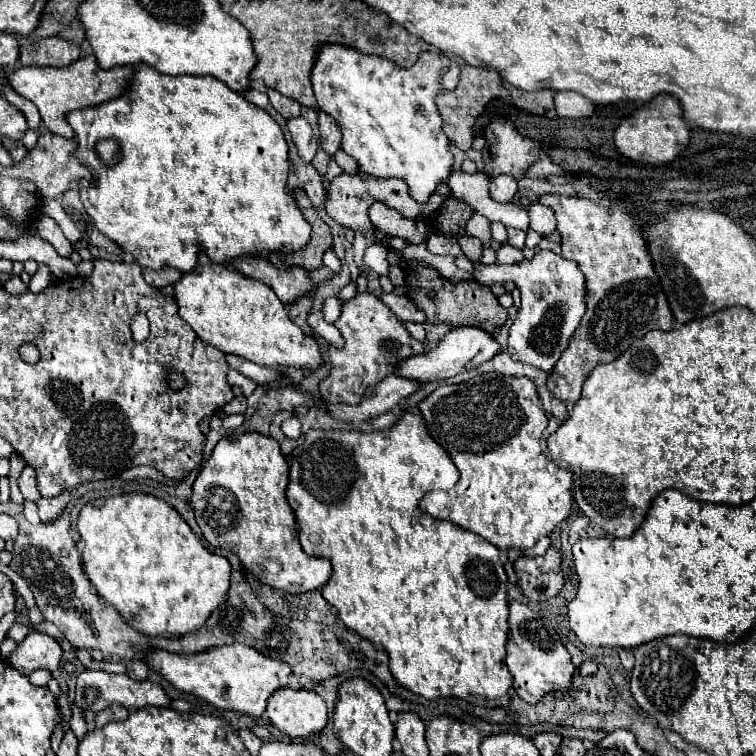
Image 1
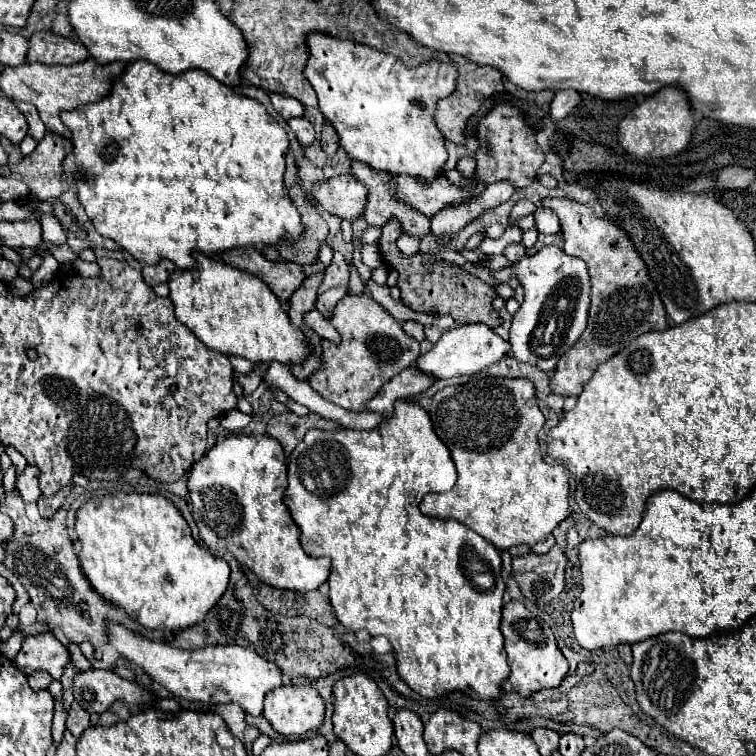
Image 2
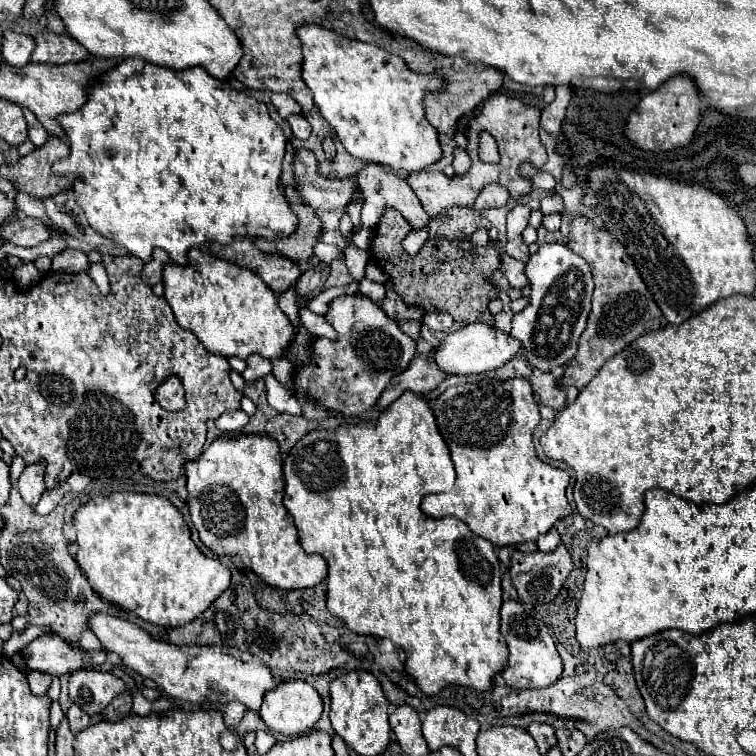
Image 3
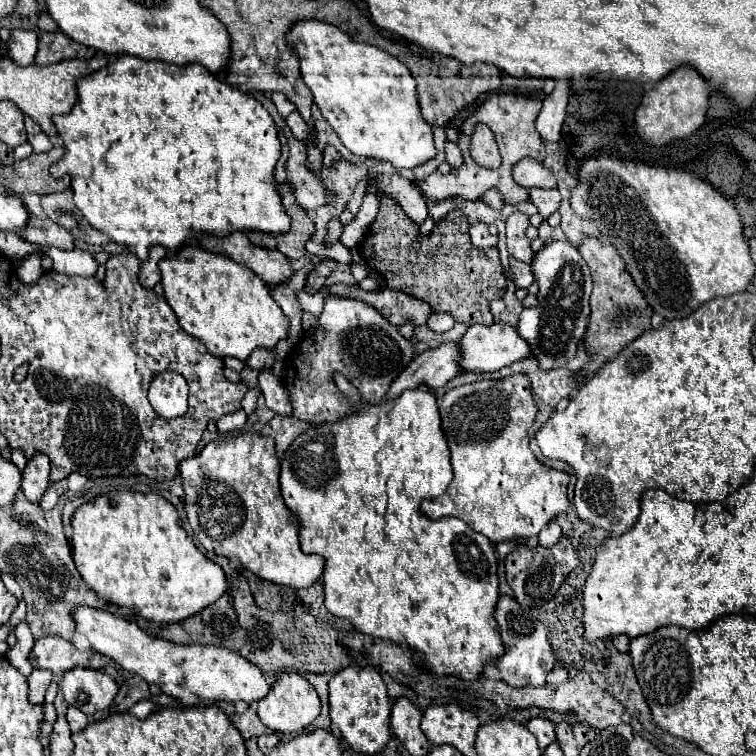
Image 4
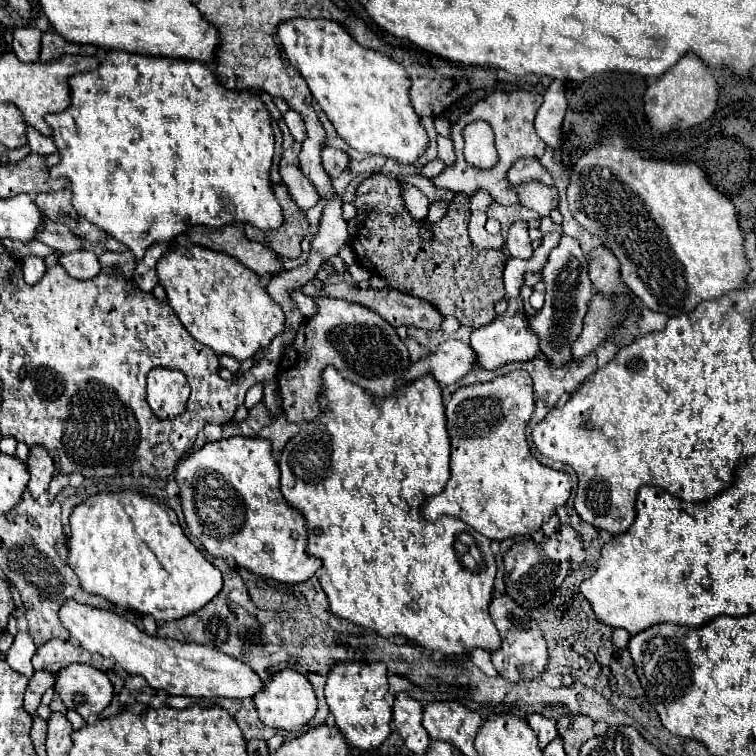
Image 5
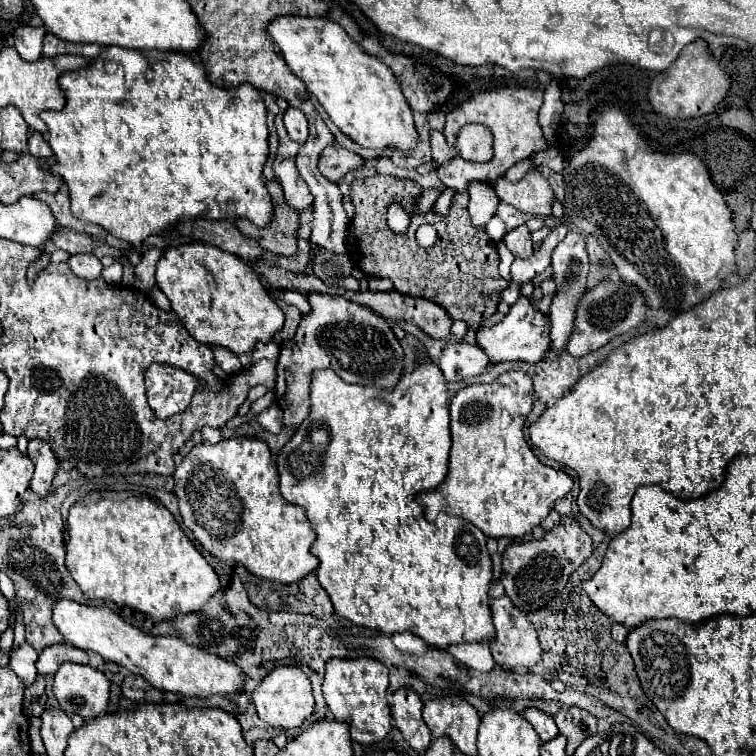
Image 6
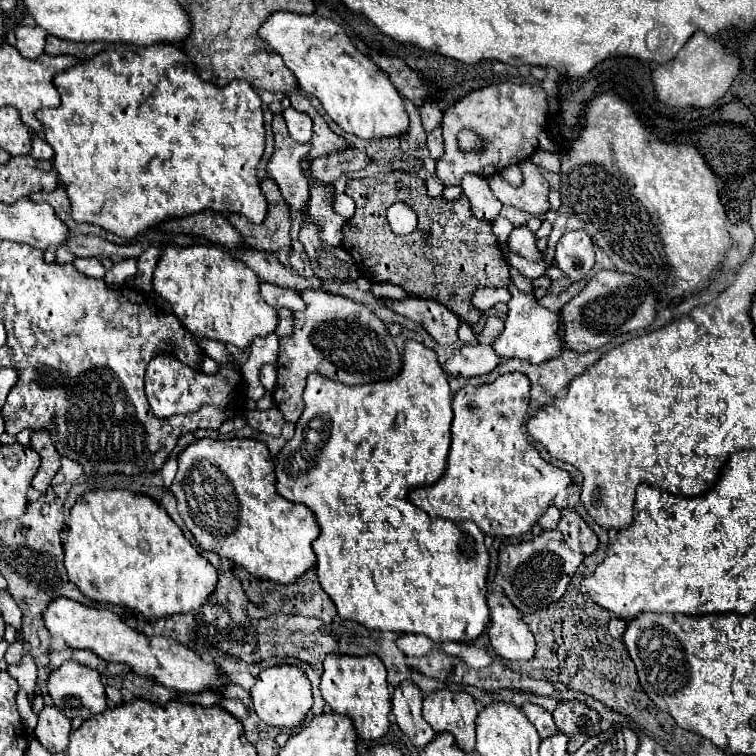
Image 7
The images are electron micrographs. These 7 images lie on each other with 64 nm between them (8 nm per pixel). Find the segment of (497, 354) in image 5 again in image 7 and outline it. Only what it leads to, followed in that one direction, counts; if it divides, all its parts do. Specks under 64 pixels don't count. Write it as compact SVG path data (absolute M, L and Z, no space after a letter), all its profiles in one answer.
M512 280L508 290L510 290L510 300L508 300L510 312L504 320L504 332L492 344L496 354L500 354L502 358L522 358L528 360L530 364L540 364L548 358L560 356L560 352L564 352L564 338L560 336L560 316L540 306L534 292L518 290L512 284Z

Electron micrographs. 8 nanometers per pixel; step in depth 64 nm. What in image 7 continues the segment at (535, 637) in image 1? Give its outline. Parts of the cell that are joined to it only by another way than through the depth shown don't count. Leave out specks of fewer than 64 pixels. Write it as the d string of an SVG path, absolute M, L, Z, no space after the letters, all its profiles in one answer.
M488 592L490 608L488 638L496 654L508 660L530 660L534 656L534 636L522 620L522 614L512 608L502 592Z

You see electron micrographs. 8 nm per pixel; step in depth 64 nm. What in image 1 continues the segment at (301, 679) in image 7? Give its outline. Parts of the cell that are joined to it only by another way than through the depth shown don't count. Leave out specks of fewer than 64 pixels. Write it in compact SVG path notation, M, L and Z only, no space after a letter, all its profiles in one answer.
M304 688L276 690L268 698L266 714L272 726L292 740L312 736L320 732L328 722L324 700L314 690Z

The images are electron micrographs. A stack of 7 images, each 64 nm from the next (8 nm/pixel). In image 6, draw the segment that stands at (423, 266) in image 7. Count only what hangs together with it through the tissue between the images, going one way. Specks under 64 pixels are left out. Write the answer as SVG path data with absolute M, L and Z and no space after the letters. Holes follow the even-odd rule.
M374 174L350 184L350 198L356 212L346 234L348 256L366 276L390 278L398 292L432 300L454 320L464 320L470 328L478 330L482 320L496 312L498 292L508 288L508 280L504 280L498 270L500 256L496 244L486 236L486 228L476 228L472 224L468 214L468 192L456 192L446 216L438 216L434 210L426 214L416 212L420 196L422 186L410 178ZM392 202L400 202L412 214L412 224L406 234L394 234L386 224L386 210ZM422 224L432 224L438 230L438 240L432 248L418 246L414 238ZM480 294L490 294L490 298L482 300Z

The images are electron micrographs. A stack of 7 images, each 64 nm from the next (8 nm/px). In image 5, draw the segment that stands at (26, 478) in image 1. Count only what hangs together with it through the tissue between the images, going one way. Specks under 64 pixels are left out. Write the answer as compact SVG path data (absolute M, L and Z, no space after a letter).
M30 448L30 456L26 460L28 468L30 468L30 482L28 482L28 492L34 496L34 498L40 498L42 494L48 492L48 486L50 486L50 480L56 472L56 466L54 466L54 460L48 456L48 450L46 448Z

